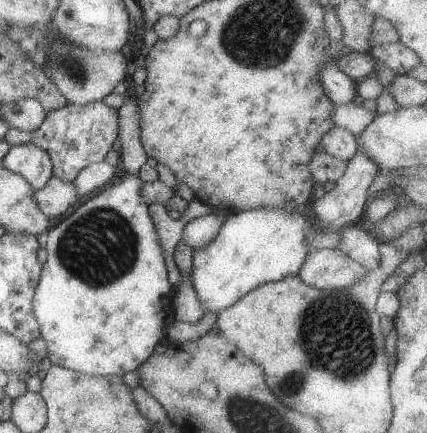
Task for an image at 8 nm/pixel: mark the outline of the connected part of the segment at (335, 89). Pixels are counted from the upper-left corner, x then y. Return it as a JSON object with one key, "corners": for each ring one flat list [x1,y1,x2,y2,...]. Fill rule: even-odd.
{"corners":[[330,63,322,66,319,80,324,93,333,104,352,102,355,93,354,81,339,70,338,64]]}

